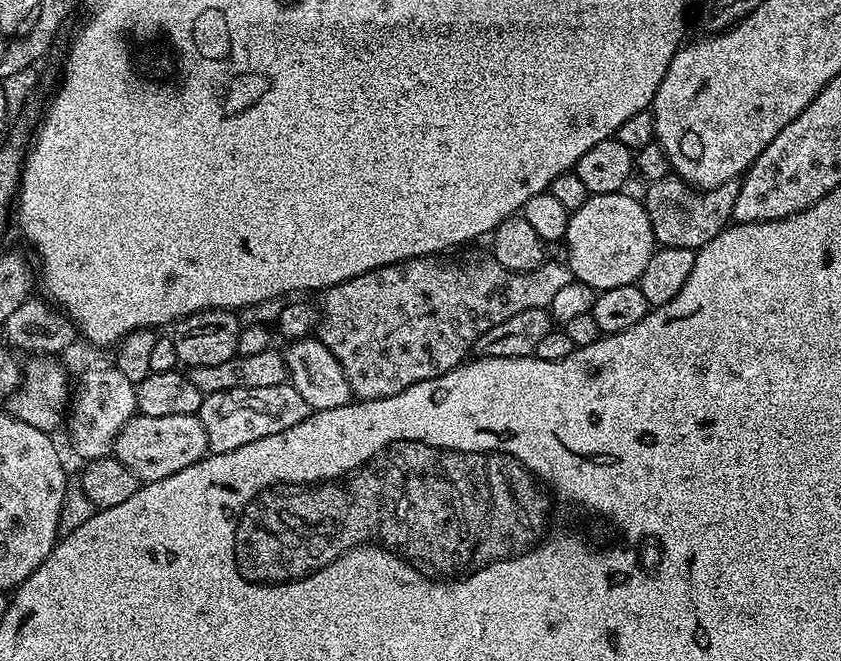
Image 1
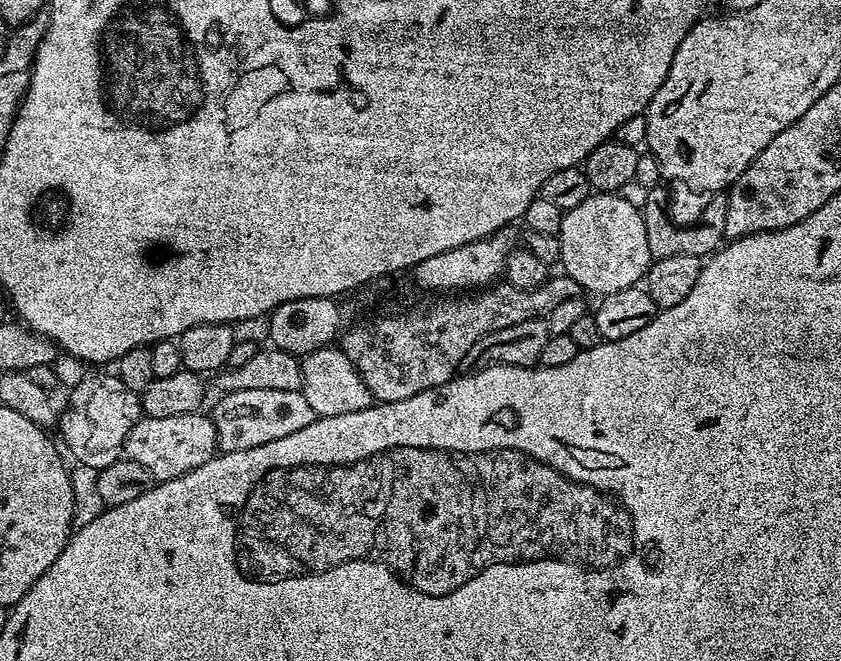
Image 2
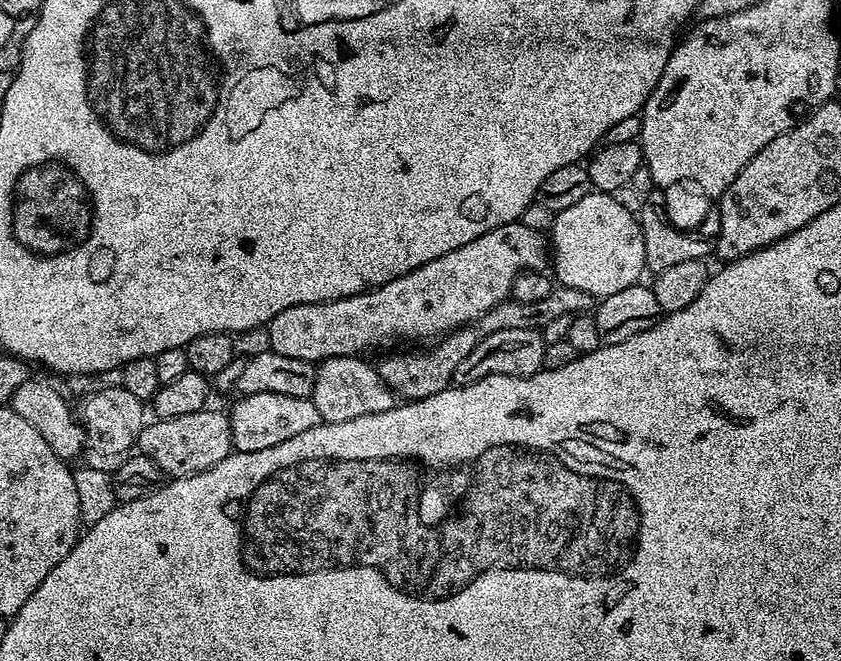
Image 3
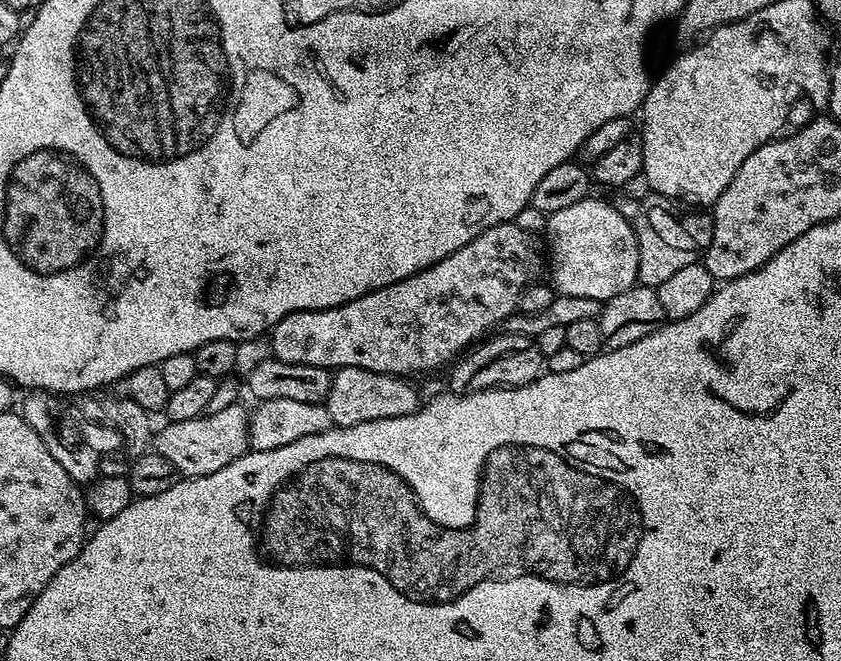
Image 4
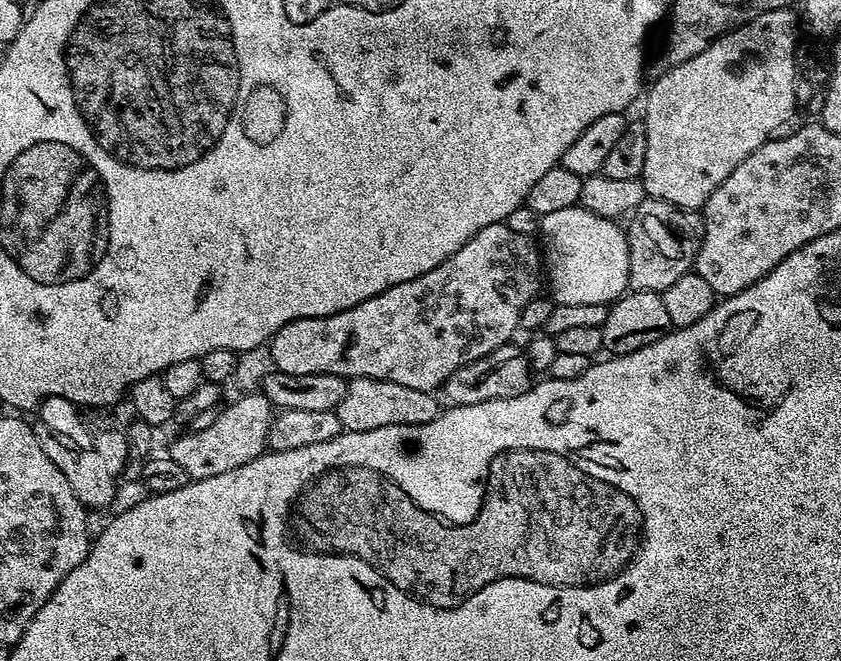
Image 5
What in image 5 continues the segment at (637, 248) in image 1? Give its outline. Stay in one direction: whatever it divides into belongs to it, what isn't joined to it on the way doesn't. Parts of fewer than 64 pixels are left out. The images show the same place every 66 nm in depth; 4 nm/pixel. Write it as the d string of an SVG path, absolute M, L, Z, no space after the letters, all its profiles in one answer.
M579 206L540 217L538 236L546 265L546 288L556 304L611 306L629 291L630 246L627 231L618 225L616 220Z

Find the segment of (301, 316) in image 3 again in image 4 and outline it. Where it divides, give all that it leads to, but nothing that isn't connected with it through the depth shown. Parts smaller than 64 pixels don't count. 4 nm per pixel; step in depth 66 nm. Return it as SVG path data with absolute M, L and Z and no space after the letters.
M515 222L499 224L466 242L462 250L454 250L454 254L442 258L442 262L416 272L410 278L402 278L402 282L394 282L342 306L286 314L286 318L272 327L271 355L282 362L302 366L329 370L358 366L362 370L401 378L413 378L419 372L432 372L443 364L451 365L457 357L481 343L493 330L499 329L517 311L516 303L522 290L526 290L528 284L537 283L539 276L536 275L543 268L545 271L546 260L536 240L533 233L522 230Z

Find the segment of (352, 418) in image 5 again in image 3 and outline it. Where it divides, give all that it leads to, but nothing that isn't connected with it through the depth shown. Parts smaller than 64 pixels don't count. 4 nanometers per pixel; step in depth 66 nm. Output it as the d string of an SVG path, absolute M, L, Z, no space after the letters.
M359 356L326 358L316 364L316 377L311 400L318 406L318 414L325 424L350 422L350 418L362 418L362 414L382 414L382 410L396 407L398 397L380 376L375 367Z

